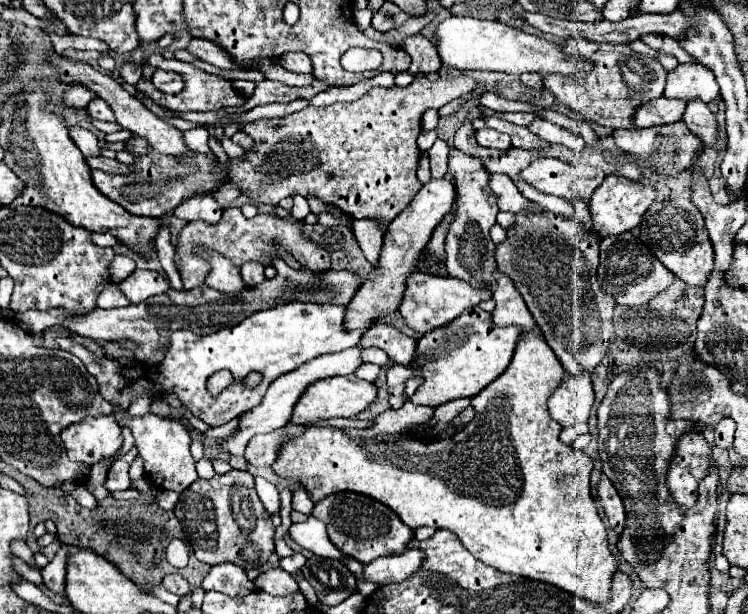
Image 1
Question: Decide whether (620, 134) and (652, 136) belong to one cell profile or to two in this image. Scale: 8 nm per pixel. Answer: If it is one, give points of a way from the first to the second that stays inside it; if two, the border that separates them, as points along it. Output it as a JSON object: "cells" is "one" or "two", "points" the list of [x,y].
{"cells":"one","points":[[634,142]]}

